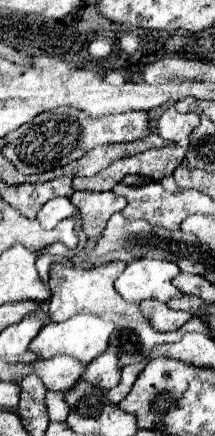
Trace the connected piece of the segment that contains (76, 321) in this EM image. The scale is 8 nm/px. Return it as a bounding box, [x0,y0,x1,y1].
[29,314,115,364]

